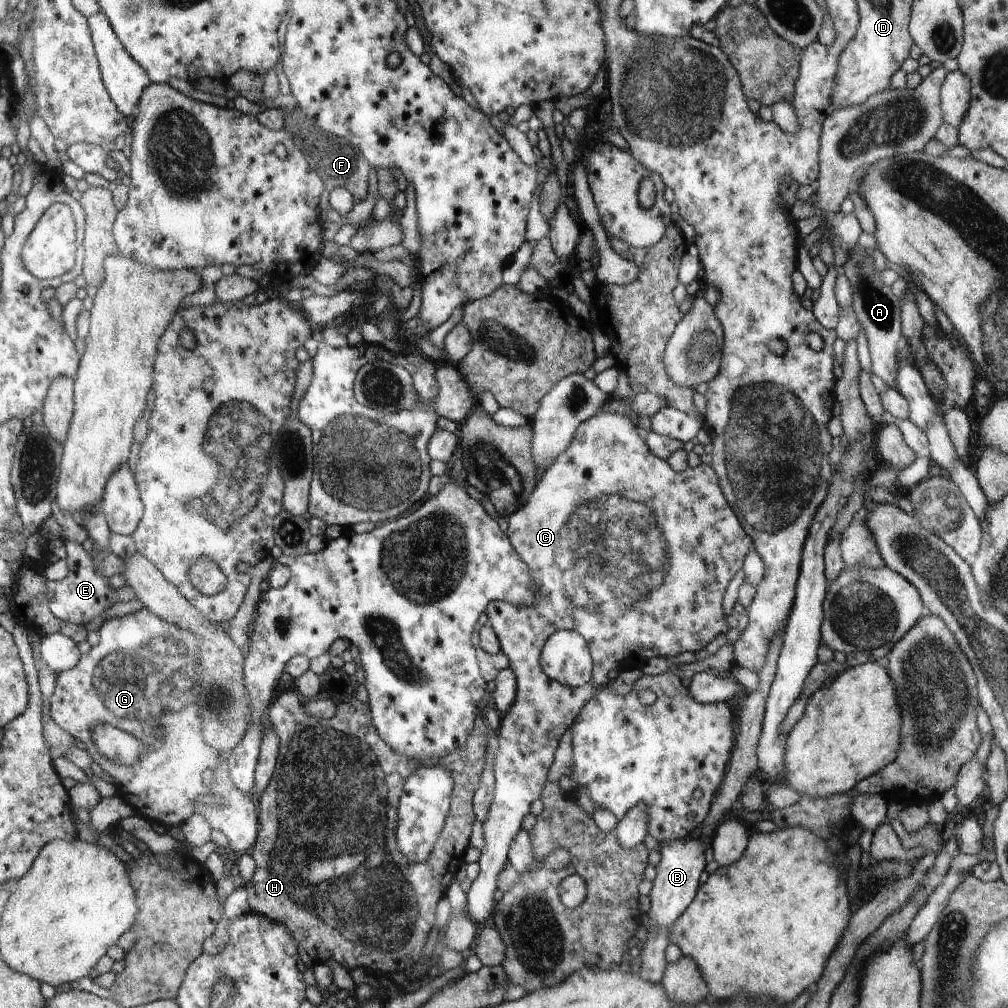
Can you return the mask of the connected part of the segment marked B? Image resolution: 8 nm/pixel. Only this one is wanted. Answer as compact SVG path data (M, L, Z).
M668 840L660 842L660 854L662 860L656 866L656 879L650 892L650 912L647 913L649 925L647 927L647 940L640 952L641 965L640 978L652 984L661 982L662 974L666 969L666 946L668 946L668 932L670 925L684 914L698 895L698 878L704 872L706 860L704 860L704 842L702 840Z

